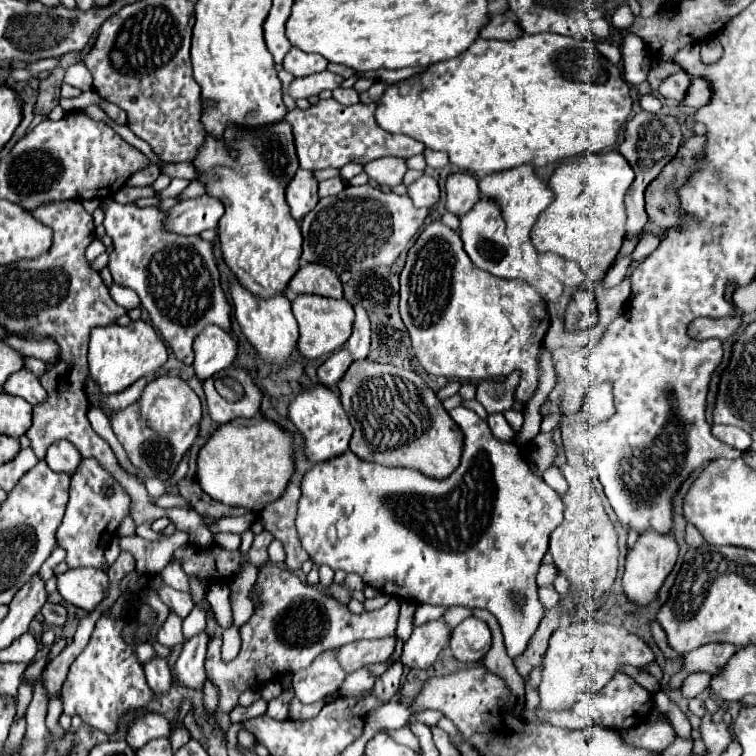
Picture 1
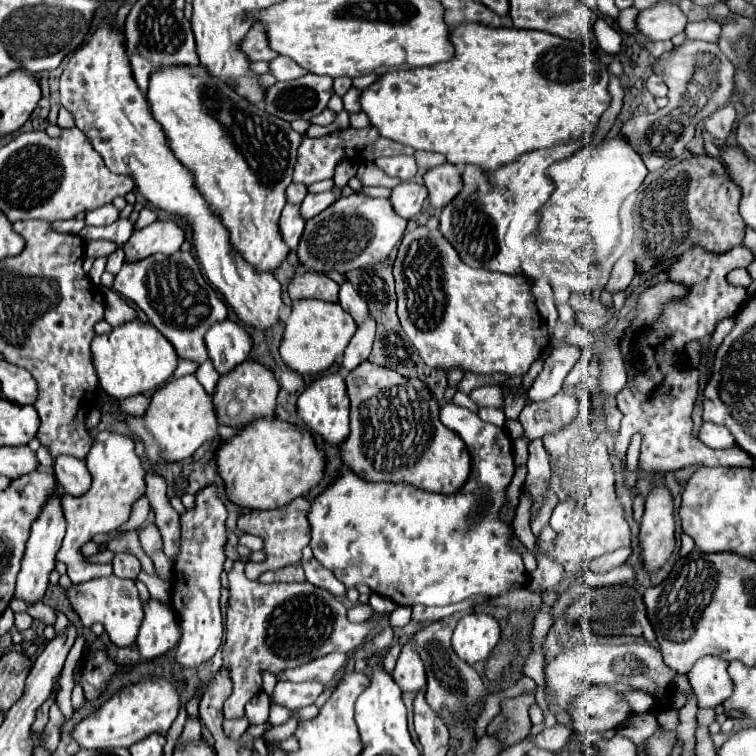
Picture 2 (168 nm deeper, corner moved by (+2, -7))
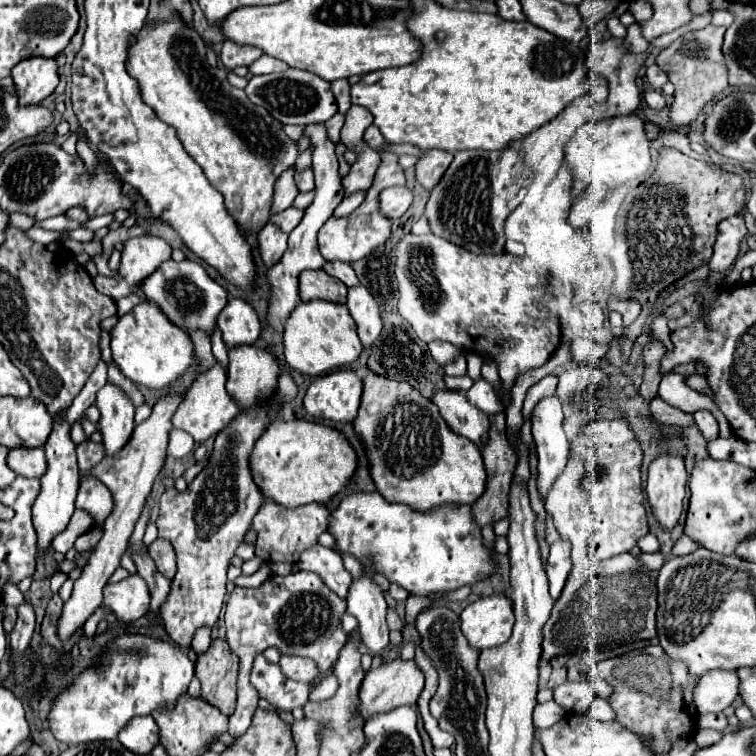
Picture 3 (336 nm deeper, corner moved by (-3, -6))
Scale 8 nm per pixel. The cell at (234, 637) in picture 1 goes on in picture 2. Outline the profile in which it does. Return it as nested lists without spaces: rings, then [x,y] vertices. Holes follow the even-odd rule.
[[[288,566],[288,568],[280,568],[280,570],[274,570],[274,572],[264,572],[260,578],[260,582],[264,584],[270,584],[270,582],[302,582],[304,580],[304,570],[302,566]]]

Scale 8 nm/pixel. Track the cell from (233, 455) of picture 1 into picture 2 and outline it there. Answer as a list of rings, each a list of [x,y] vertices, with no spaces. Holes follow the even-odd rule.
[[[278,418],[254,420],[218,450],[218,474],[224,480],[226,496],[230,502],[252,510],[280,508],[294,498],[306,496],[322,480],[324,468],[324,452],[318,450],[310,430]]]

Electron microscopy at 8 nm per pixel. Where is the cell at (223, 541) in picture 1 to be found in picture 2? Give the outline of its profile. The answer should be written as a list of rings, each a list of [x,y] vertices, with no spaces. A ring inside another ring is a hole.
[[[241,559],[234,561],[232,572],[228,574],[230,598],[226,604],[226,638],[224,638],[224,646],[222,646],[222,658],[224,658],[224,666],[230,670],[234,690],[232,690],[232,696],[224,702],[226,720],[244,716],[246,702],[252,700],[252,696],[262,690],[262,670],[270,670],[270,672],[278,674],[286,668],[296,668],[318,656],[336,652],[342,646],[346,646],[344,650],[350,652],[366,640],[366,636],[372,632],[372,626],[374,626],[372,622],[362,622],[362,624],[348,622],[344,604],[340,600],[336,600],[330,592],[316,588],[310,582],[262,584],[258,580],[248,580],[244,574],[243,565],[244,561]]]

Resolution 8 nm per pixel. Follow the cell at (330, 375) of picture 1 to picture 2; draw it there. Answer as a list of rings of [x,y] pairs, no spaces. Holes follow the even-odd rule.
[[[372,314],[366,318],[366,322],[362,322],[362,326],[356,328],[346,352],[344,352],[344,370],[350,372],[354,370],[358,364],[362,364],[364,360],[368,360],[368,354],[372,350],[372,342],[374,342],[374,334],[376,334],[376,320],[372,318]]]

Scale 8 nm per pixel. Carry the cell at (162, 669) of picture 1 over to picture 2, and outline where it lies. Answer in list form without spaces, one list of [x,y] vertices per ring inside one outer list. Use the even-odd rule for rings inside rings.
[[[148,598],[144,604],[144,620],[140,634],[136,638],[140,648],[140,658],[150,660],[166,654],[182,636],[180,624],[172,608],[160,600]]]

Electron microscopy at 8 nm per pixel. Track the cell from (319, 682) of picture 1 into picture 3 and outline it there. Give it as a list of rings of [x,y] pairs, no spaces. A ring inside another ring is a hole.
[[[259,655],[253,663],[251,683],[257,687],[259,695],[267,699],[281,711],[293,711],[295,707],[303,707],[309,701],[311,685],[297,683],[279,671],[277,665],[269,665],[263,655]]]

